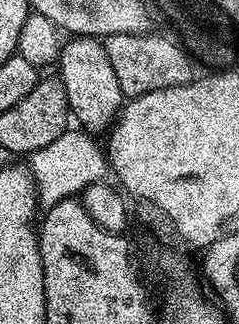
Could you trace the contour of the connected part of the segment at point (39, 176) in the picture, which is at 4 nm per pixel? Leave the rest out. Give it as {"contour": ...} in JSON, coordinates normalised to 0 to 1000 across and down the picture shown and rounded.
{"contour":[[[289,398],[222,448],[155,460],[121,481],[121,525],[163,586],[163,620],[209,642],[276,614],[318,611],[372,571],[444,556],[456,540],[435,463],[393,441],[385,420],[343,398]]]}

